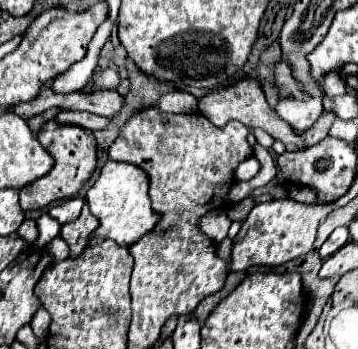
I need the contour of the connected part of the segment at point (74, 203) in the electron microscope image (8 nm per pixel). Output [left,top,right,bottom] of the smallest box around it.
[49,197,85,225]

